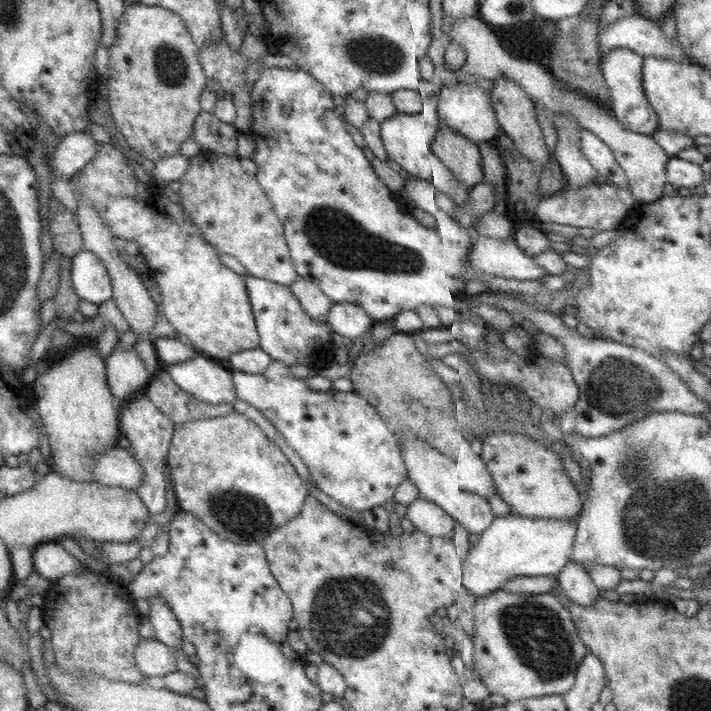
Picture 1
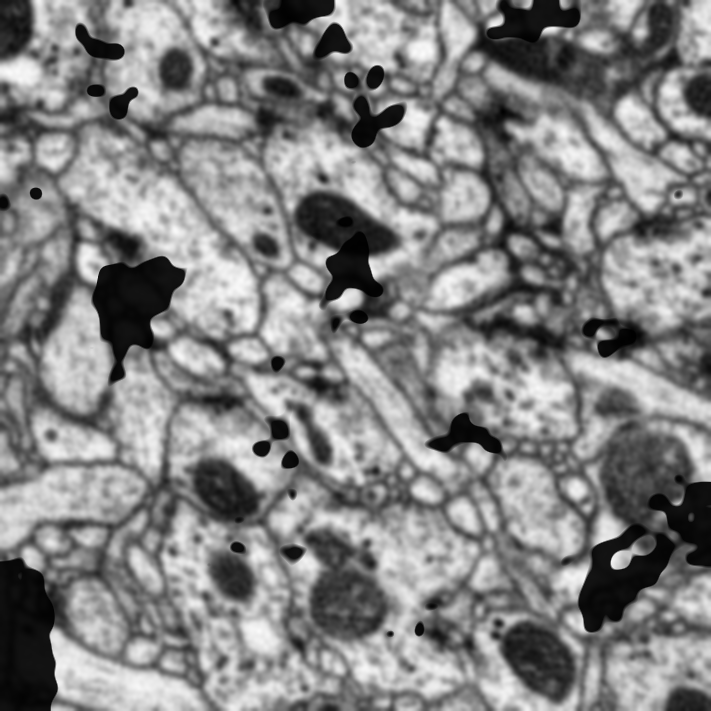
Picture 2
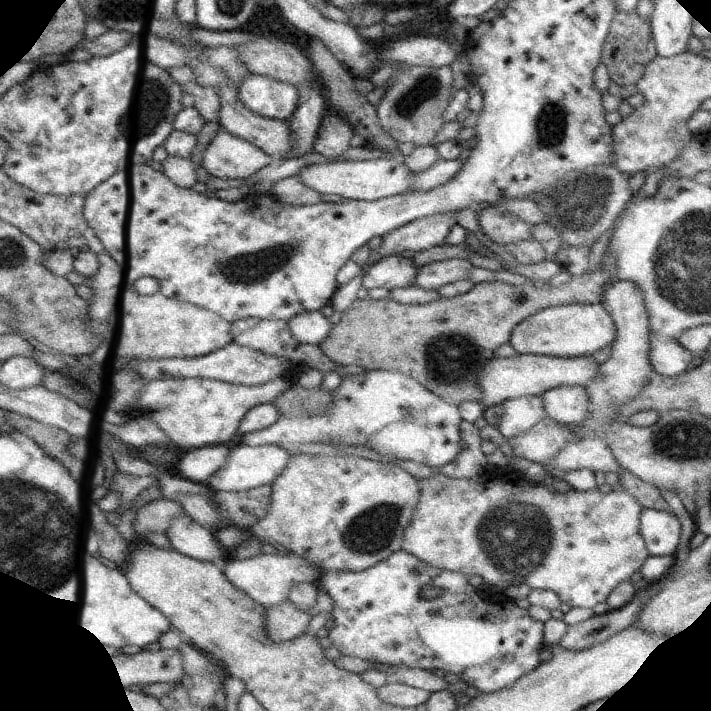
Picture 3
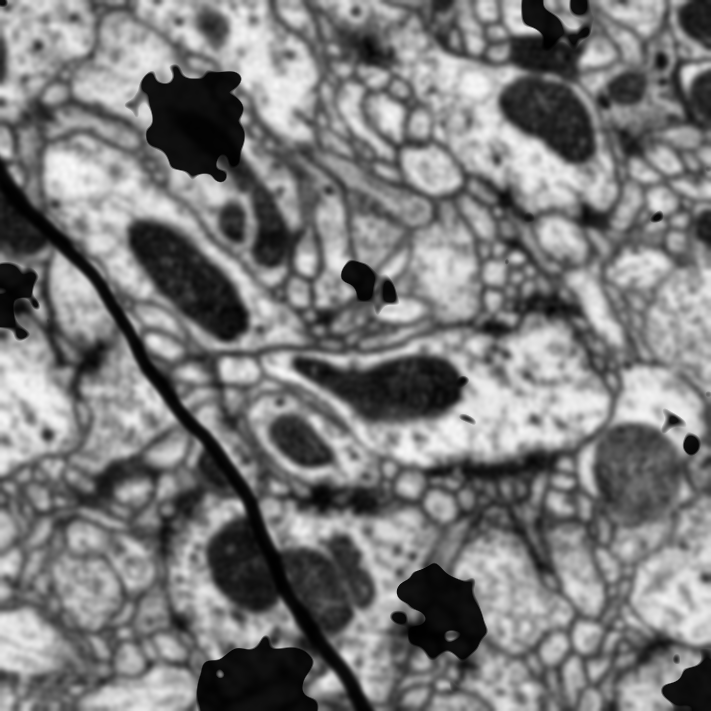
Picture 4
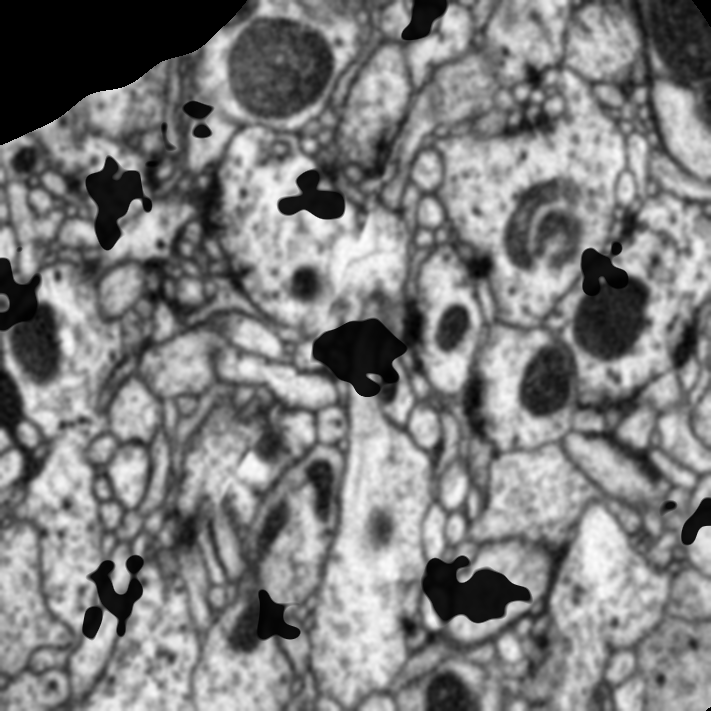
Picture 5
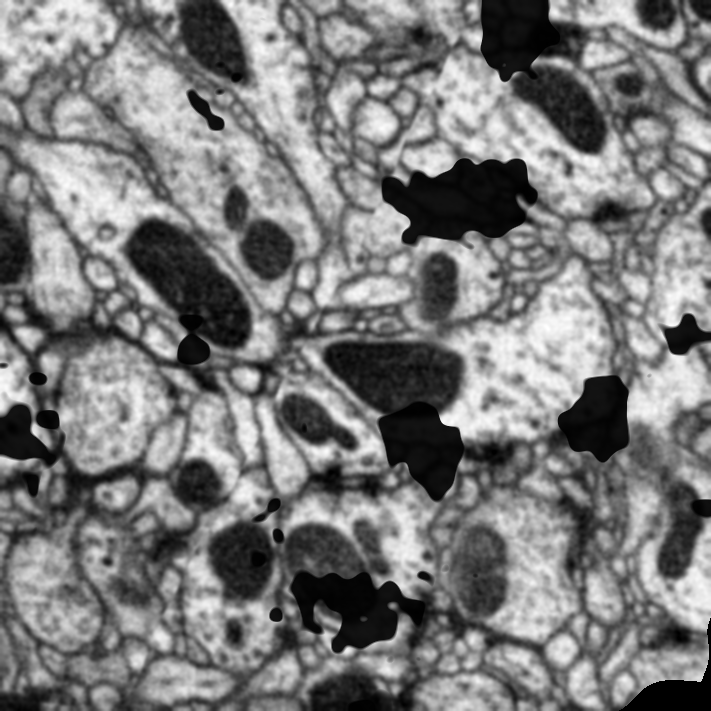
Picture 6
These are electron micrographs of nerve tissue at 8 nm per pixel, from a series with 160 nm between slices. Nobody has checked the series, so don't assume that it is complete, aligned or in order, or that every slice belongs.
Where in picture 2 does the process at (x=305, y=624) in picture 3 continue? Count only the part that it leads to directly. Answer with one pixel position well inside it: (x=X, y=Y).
(x=2, y=518)

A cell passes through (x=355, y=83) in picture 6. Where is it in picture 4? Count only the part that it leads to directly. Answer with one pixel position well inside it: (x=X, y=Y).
(x=350, y=97)

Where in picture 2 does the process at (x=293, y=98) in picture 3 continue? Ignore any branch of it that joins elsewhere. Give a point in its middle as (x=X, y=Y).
(x=453, y=142)

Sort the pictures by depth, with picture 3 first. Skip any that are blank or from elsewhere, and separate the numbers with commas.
3, 1, 2, 5, 4, 6

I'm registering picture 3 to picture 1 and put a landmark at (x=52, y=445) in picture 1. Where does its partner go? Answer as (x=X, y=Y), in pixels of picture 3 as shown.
(x=173, y=617)

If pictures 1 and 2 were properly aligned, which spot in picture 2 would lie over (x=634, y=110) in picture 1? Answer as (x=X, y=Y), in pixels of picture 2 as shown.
(x=635, y=126)

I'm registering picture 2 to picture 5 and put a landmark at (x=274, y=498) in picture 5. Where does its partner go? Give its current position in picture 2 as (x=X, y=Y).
(x=277, y=193)

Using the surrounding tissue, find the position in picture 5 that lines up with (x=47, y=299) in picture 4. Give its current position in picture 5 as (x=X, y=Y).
(x=506, y=631)

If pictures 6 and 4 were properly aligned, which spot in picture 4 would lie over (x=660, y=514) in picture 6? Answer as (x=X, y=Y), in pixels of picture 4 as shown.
(x=648, y=531)

